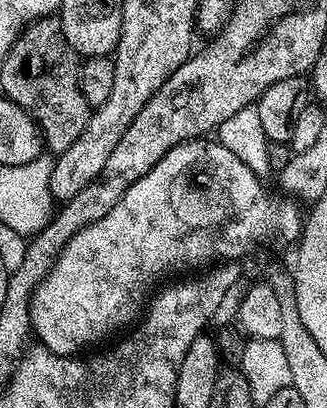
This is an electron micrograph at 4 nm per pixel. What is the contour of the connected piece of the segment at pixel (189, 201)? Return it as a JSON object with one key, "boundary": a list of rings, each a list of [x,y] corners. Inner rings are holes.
{"boundary":[[[215,139],[188,140],[184,144],[174,146],[174,150],[167,152],[145,176],[138,178],[138,182],[134,182],[130,186],[130,190],[126,190],[126,194],[118,202],[118,206],[114,206],[114,210],[110,210],[102,218],[93,220],[91,224],[86,224],[83,228],[78,229],[70,240],[66,242],[59,254],[56,255],[56,261],[49,268],[47,276],[36,285],[36,289],[32,292],[30,322],[32,323],[35,339],[40,339],[37,341],[43,347],[48,348],[59,356],[77,355],[81,351],[79,348],[83,344],[96,344],[99,340],[106,339],[111,332],[117,331],[116,333],[119,333],[121,330],[127,329],[141,315],[142,309],[146,304],[146,297],[161,283],[159,280],[163,276],[168,276],[171,272],[184,272],[187,268],[201,267],[200,269],[203,269],[221,258],[236,258],[236,255],[240,252],[240,244],[250,243],[255,236],[277,236],[280,240],[299,241],[302,231],[301,212],[299,214],[292,205],[287,204],[287,202],[290,203],[287,199],[272,200],[271,194],[260,184],[263,184],[261,177],[255,176],[250,170],[250,166],[246,166],[246,162],[242,162],[242,158],[238,158],[238,154],[230,154],[230,150],[226,150],[226,146],[222,146]]]}

